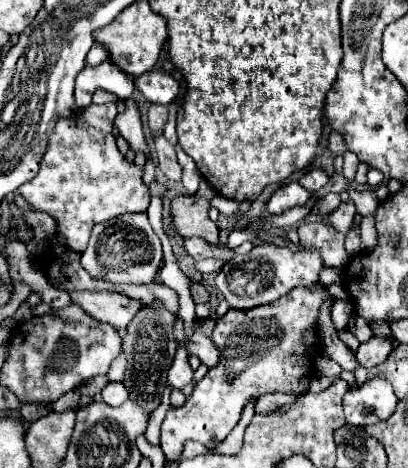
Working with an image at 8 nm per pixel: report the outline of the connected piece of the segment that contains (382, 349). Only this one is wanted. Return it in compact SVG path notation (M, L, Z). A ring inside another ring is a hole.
M372 337L368 343L362 343L356 351L356 359L360 367L376 367L386 361L388 353L392 351L392 345L384 337Z

